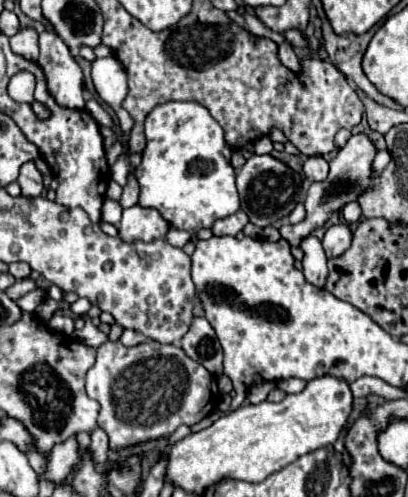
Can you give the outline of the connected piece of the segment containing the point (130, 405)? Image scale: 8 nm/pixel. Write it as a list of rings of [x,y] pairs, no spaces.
[[[107,340],[97,348],[97,360],[93,368],[87,372],[87,394],[101,404],[97,424],[103,428],[109,436],[109,448],[111,450],[123,450],[131,448],[149,440],[161,440],[171,436],[181,424],[193,426],[201,422],[205,416],[209,416],[217,404],[219,404],[219,390],[217,390],[217,378],[207,372],[199,362],[191,360],[181,346],[173,344],[159,344],[155,340],[143,342],[139,346],[127,348],[119,340],[111,342]]]

